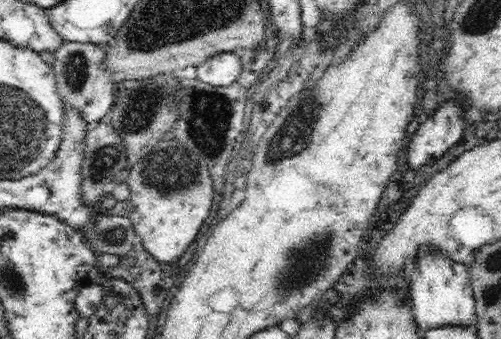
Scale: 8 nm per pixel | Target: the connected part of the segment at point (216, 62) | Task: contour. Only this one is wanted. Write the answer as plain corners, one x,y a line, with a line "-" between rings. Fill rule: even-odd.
223,52
209,57
201,65
196,66
198,80
208,87
225,88
240,79
243,72
243,58
233,52

